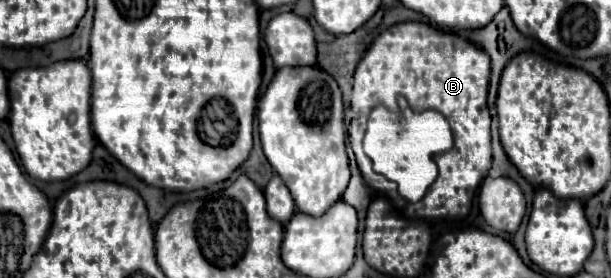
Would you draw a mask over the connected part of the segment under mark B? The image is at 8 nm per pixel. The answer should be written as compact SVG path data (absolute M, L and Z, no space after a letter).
M401 22L379 34L357 64L351 96L353 120L349 124L349 142L357 156L357 164L365 184L373 190L391 194L393 204L401 202L397 190L393 188L393 182L373 172L371 160L365 156L361 142L373 104L385 104L387 108L395 110L395 98L405 96L413 112L441 112L451 126L455 142L451 150L435 156L435 162L439 166L437 180L427 190L423 200L417 204L407 204L407 210L403 210L403 214L421 218L467 216L477 188L481 187L485 178L490 177L488 173L492 165L492 147L489 126L492 121L499 122L499 116L492 117L487 110L490 71L490 57L485 56L481 48L457 34L439 32L429 24Z

